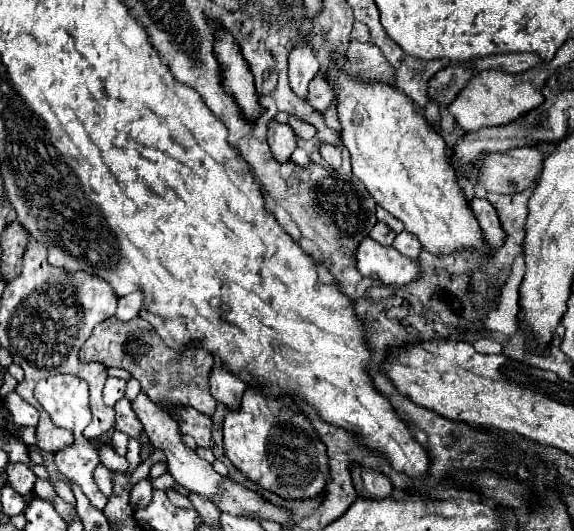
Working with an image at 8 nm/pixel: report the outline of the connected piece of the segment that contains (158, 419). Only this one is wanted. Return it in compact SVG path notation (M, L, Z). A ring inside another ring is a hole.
M143 391L137 395L135 401L131 401L131 407L133 407L133 411L137 413L139 421L143 423L143 429L145 429L149 441L151 441L157 449L161 449L161 451L165 453L167 465L169 465L169 473L173 475L173 479L175 479L179 485L183 485L185 489L195 491L195 493L199 493L199 495L203 495L203 497L207 497L207 499L213 499L215 495L221 493L221 475L217 475L217 473L213 471L211 463L203 461L193 449L189 449L189 447L183 443L181 431L179 431L179 423L177 423L171 415L167 415L167 411L159 409L159 405L155 405Z

